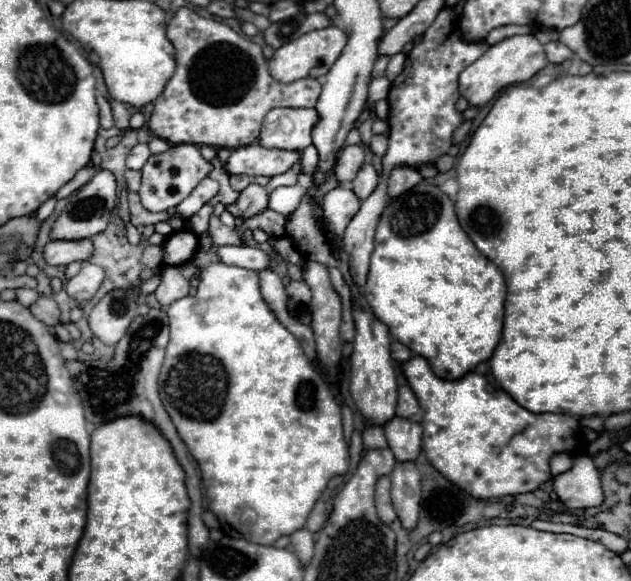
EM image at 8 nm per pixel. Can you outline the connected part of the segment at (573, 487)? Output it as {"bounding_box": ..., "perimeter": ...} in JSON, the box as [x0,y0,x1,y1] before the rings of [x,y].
{"bounding_box":[553,455,603,509],"perimeter":[[[587,455],[575,457],[569,471],[553,477],[553,489],[569,509],[587,509],[603,501],[599,471]]]}

